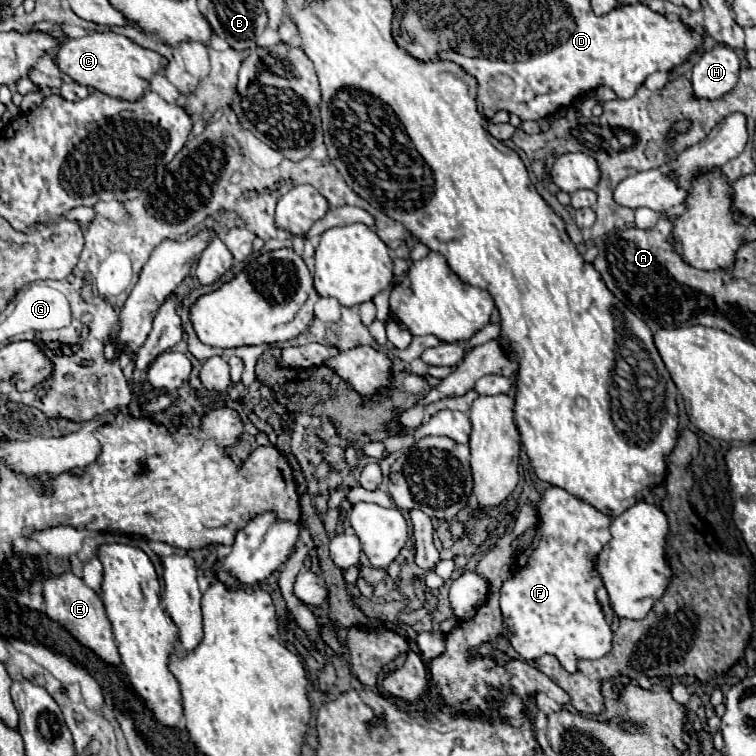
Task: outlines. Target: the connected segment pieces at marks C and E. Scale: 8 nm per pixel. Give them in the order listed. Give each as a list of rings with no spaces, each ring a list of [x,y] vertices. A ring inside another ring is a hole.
[[[93,32],[83,38],[69,38],[63,46],[59,46],[57,64],[77,84],[101,90],[113,98],[137,102],[149,90],[151,78],[167,66],[167,60],[115,32]]]
[[[65,572],[57,578],[45,580],[43,596],[45,596],[45,606],[47,606],[47,616],[51,620],[59,622],[77,642],[81,642],[85,648],[93,650],[103,662],[107,662],[109,666],[121,668],[119,650],[117,650],[117,644],[113,638],[111,622],[105,614],[105,606],[101,602],[101,598],[79,576]]]

